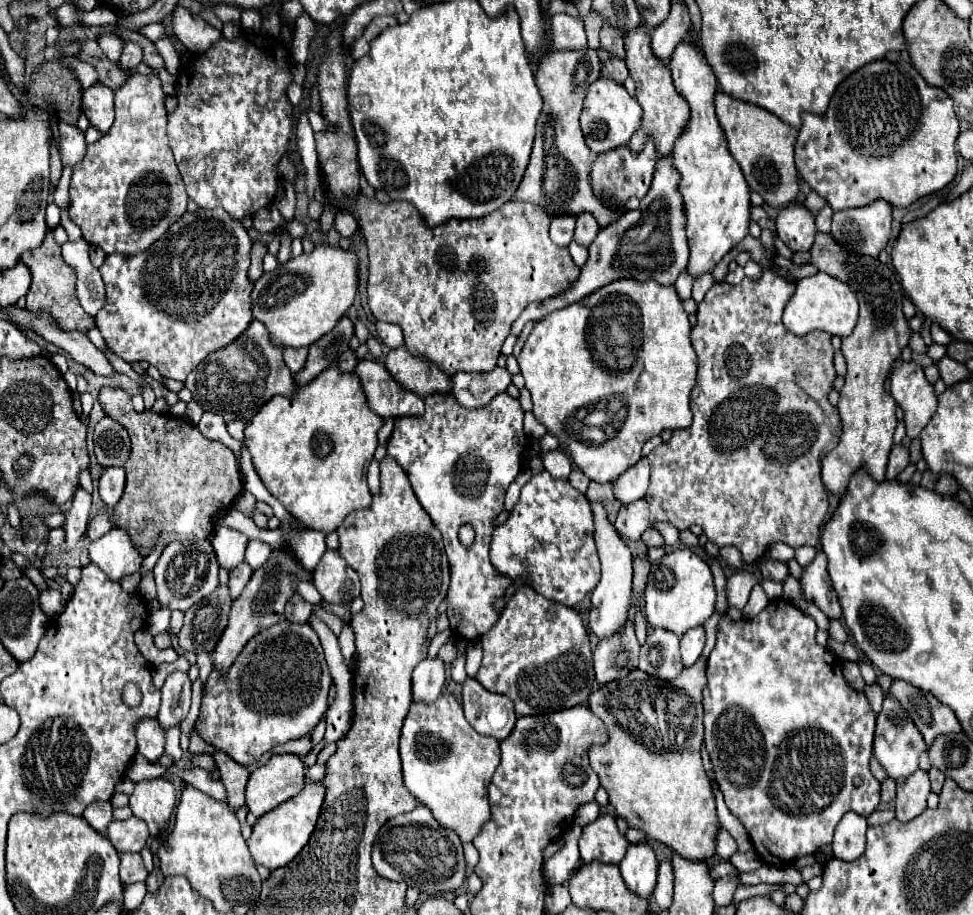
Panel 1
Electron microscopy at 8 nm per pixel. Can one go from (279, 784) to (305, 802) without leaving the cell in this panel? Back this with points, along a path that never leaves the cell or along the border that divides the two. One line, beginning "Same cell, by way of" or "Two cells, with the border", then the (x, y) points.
Two cells, with the border (257, 817), (261, 817), (268, 813), (268, 811), (279, 807), (282, 803), (296, 798), (296, 795), (299, 795), (305, 789), (306, 781)

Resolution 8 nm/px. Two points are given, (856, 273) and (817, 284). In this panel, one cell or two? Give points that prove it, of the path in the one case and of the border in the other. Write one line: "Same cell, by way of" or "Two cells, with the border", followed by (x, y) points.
Two cells, with the border (818, 271), (827, 273), (847, 283), (855, 290), (859, 303), (859, 319), (852, 333), (842, 338)

